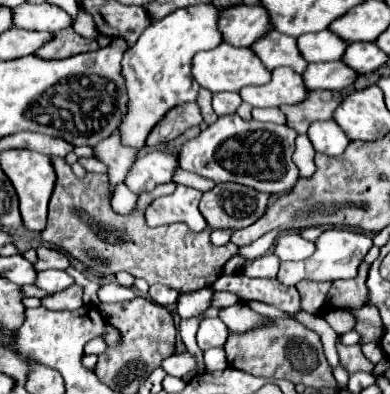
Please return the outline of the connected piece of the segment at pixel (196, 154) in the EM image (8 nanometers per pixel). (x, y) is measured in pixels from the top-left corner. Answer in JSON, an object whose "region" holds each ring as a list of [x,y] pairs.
{"region":[[[238,114],[220,116],[196,138],[180,148],[180,168],[214,182],[236,182],[266,194],[286,194],[298,180],[298,168],[292,162],[296,130],[290,126],[242,120]]]}

